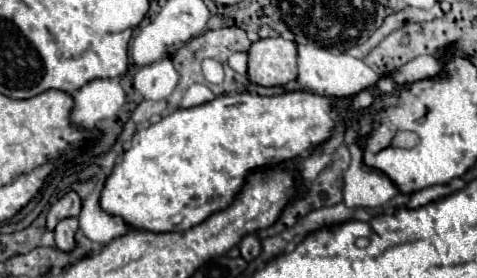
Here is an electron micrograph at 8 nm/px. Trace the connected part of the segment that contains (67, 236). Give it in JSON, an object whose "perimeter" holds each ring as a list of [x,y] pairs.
{"perimeter":[[[66,218],[66,220],[58,222],[58,226],[54,230],[58,250],[74,250],[76,230],[78,230],[78,220],[76,218]]]}

